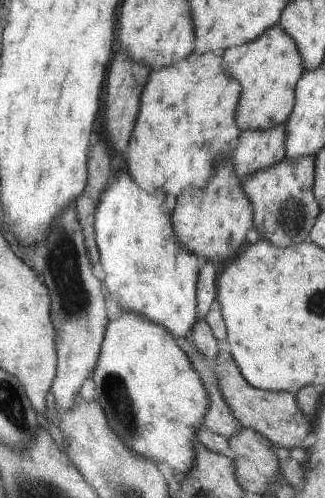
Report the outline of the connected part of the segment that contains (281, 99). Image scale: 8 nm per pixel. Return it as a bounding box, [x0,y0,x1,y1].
[226,23,305,130]

